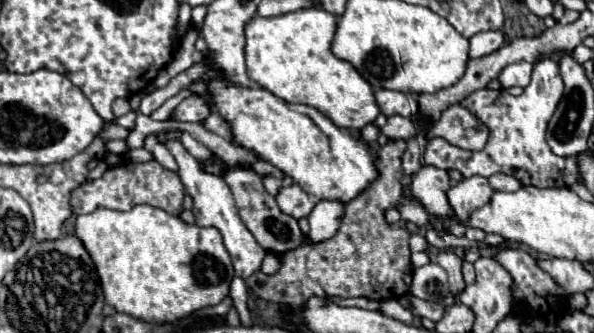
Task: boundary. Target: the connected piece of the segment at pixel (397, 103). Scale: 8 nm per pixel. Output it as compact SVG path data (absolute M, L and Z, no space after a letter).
M380 89L380 91L376 91L374 95L376 95L376 103L378 103L380 111L382 111L386 117L390 117L390 115L412 117L412 105L408 103L406 93Z

